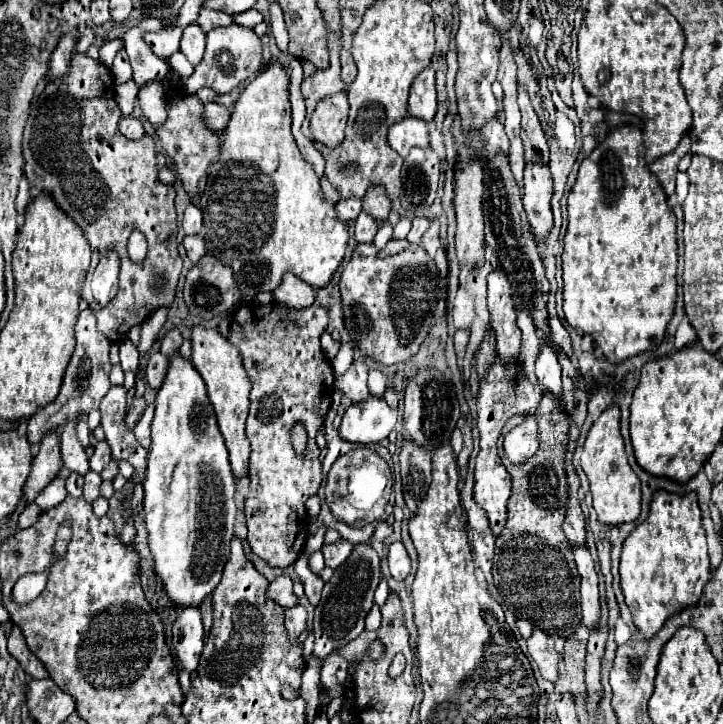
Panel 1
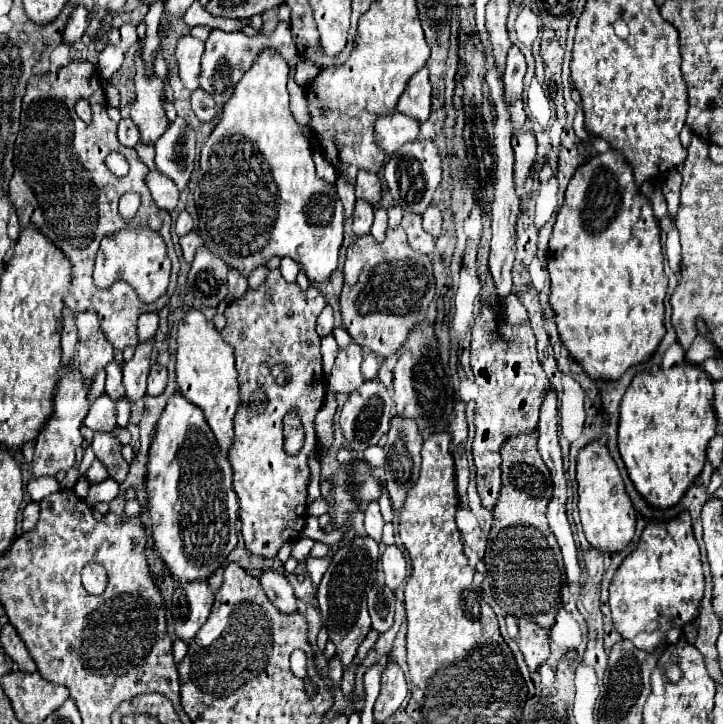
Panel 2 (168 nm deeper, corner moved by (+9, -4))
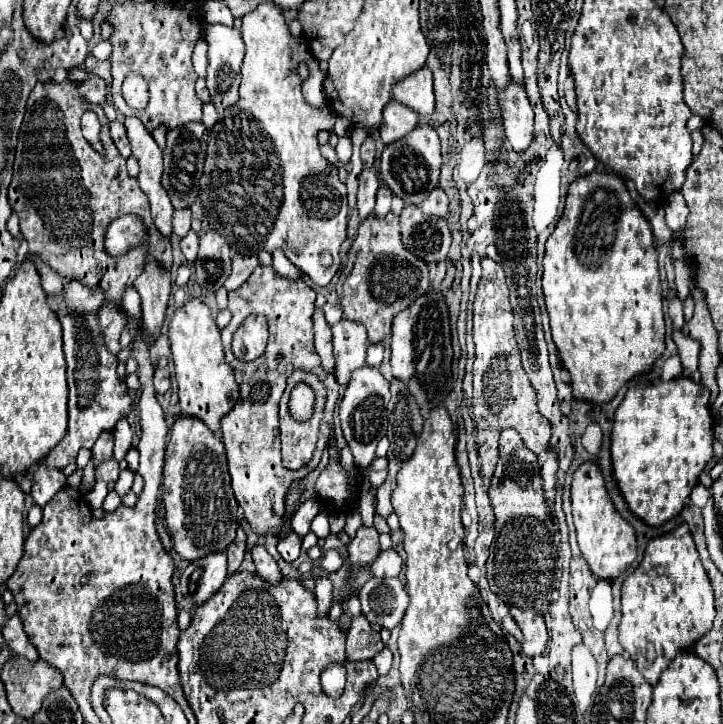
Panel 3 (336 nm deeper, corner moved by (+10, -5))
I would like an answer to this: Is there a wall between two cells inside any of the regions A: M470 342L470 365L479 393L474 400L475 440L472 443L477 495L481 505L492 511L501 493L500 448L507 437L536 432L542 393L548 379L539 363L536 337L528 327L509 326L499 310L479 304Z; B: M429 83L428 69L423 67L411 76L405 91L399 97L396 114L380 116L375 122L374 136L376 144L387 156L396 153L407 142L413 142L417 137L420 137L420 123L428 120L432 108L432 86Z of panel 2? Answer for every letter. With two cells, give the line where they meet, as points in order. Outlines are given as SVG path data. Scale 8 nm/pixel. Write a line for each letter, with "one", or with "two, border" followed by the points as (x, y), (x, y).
A: one
B: two, border (396, 111), (413, 117), (419, 123)

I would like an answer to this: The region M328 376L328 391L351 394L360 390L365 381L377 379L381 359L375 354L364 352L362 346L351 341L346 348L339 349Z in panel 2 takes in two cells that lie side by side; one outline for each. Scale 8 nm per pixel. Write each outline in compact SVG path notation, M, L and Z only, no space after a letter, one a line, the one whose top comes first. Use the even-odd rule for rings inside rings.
M351 341L346 348L339 349L336 359L328 376L328 391L339 394L351 394L360 390L366 380L360 371L365 352L362 346Z
M365 352L362 360L360 371L362 378L366 381L373 381L377 379L377 373L380 370L381 359L375 354Z

